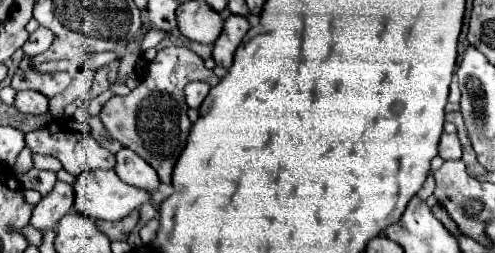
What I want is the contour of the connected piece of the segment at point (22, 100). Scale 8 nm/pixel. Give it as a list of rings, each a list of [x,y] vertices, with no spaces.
[[[24,90],[16,94],[16,104],[20,112],[24,114],[46,114],[48,112],[48,98],[34,90]]]

